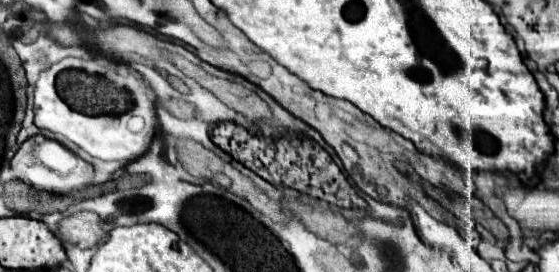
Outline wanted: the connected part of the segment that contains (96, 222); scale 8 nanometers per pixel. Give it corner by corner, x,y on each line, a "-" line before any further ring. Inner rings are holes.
82,211
64,217
60,221
60,235
64,241
72,245
78,245
80,249
88,249
98,245
106,237
106,231
102,229
100,217
96,213

